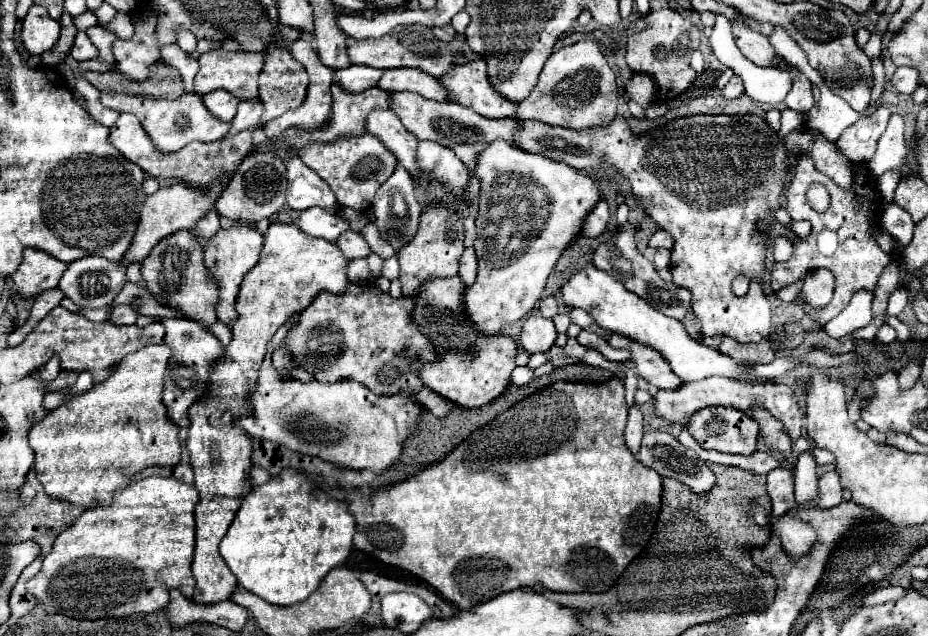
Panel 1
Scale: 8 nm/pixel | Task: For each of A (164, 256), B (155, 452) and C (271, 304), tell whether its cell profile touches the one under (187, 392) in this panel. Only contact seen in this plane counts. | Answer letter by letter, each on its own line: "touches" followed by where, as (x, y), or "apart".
A: touches (197, 321)
B: touches (163, 386)
C: touches (204, 388)

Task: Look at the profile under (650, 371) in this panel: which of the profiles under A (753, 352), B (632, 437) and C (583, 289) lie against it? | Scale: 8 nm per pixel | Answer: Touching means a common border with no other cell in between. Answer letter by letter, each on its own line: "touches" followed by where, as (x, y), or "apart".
A: apart
B: apart
C: touches (666, 362)

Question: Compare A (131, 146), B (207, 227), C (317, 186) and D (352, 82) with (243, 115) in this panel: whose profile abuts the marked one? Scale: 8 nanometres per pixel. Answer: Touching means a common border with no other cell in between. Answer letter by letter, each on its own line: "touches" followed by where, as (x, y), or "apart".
A: touches (239, 132)
B: apart
C: apart
D: apart

